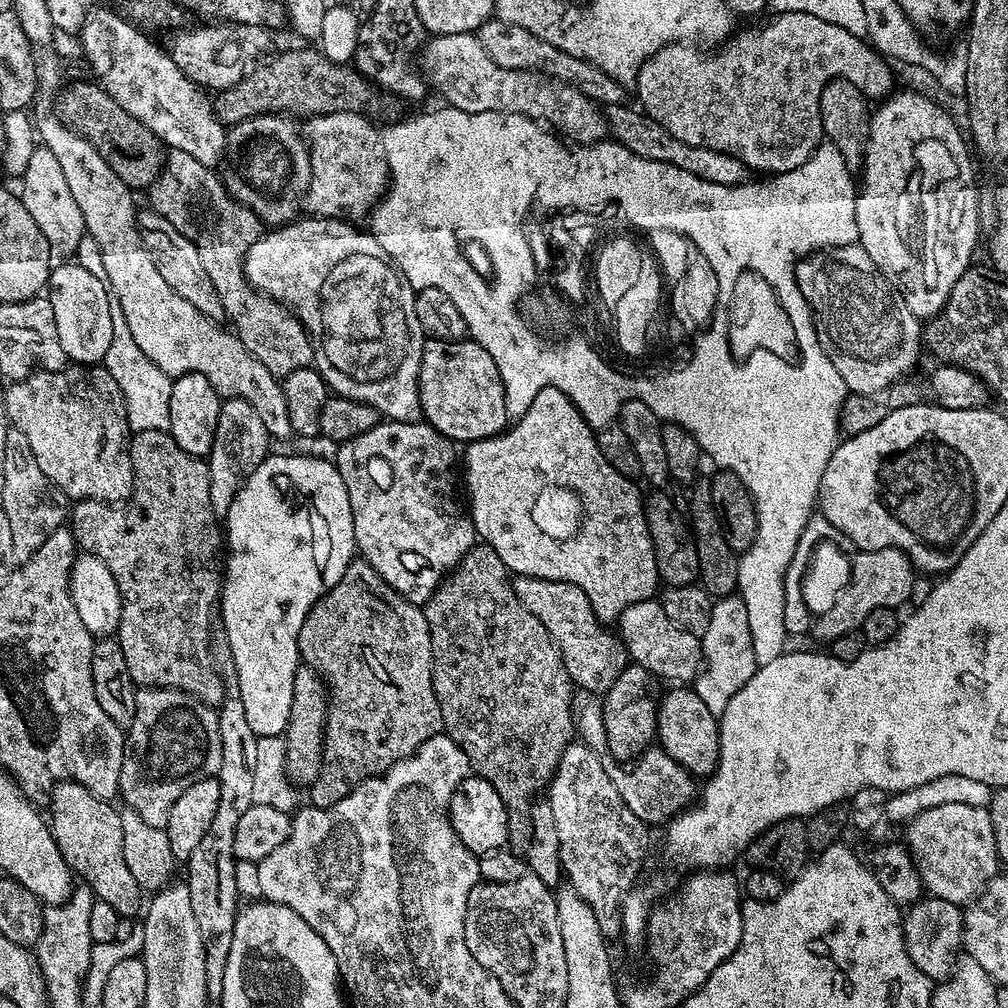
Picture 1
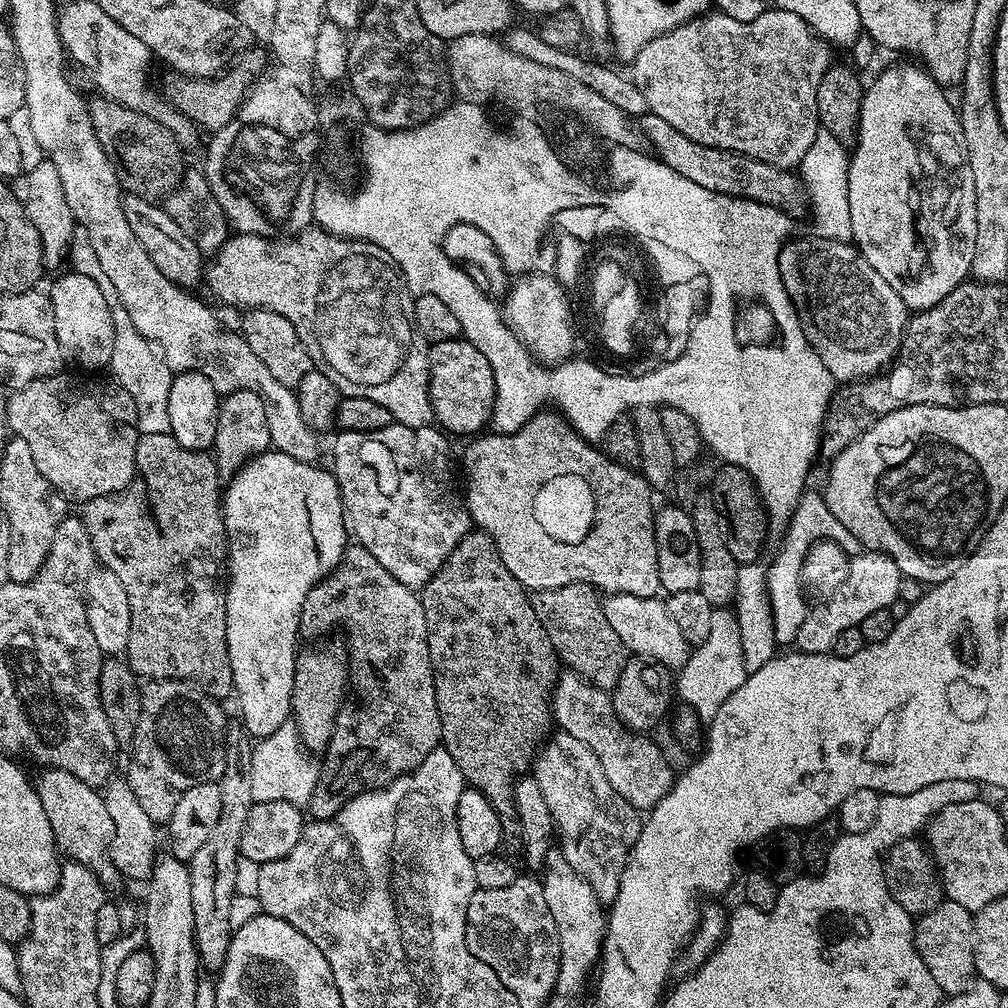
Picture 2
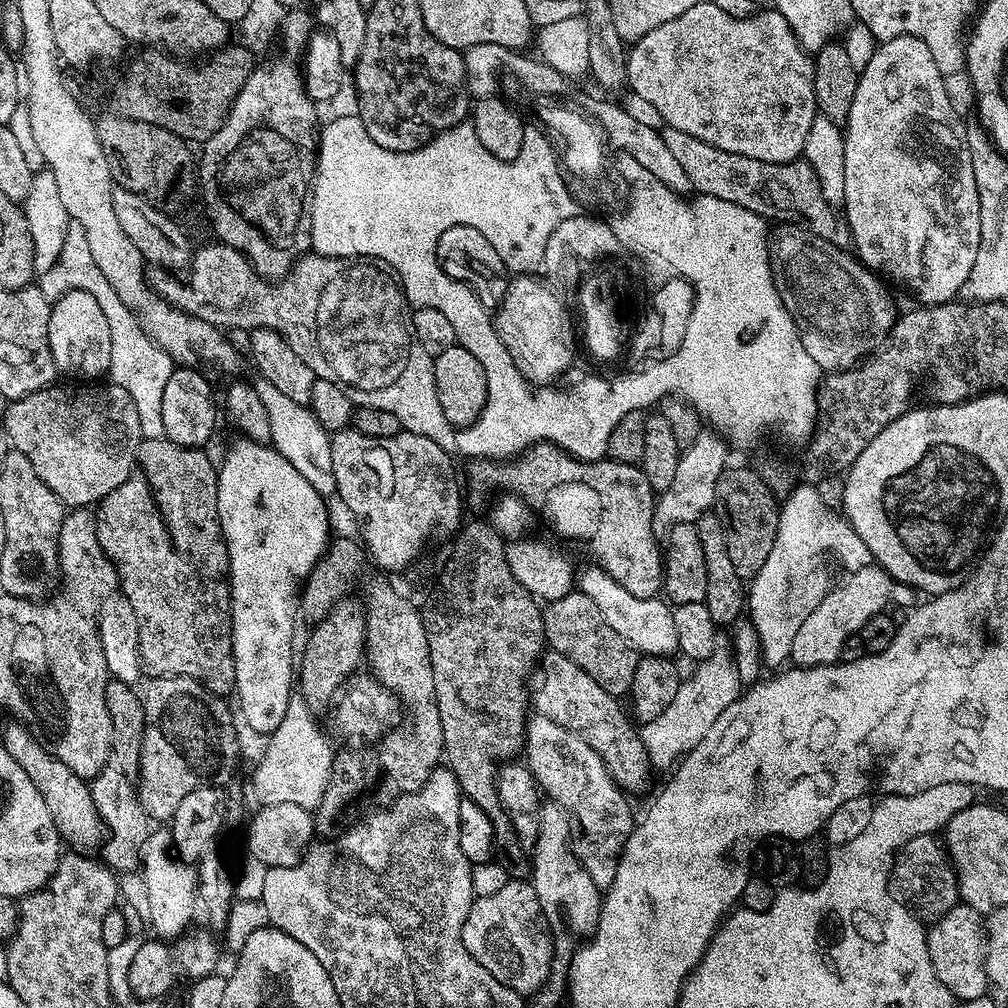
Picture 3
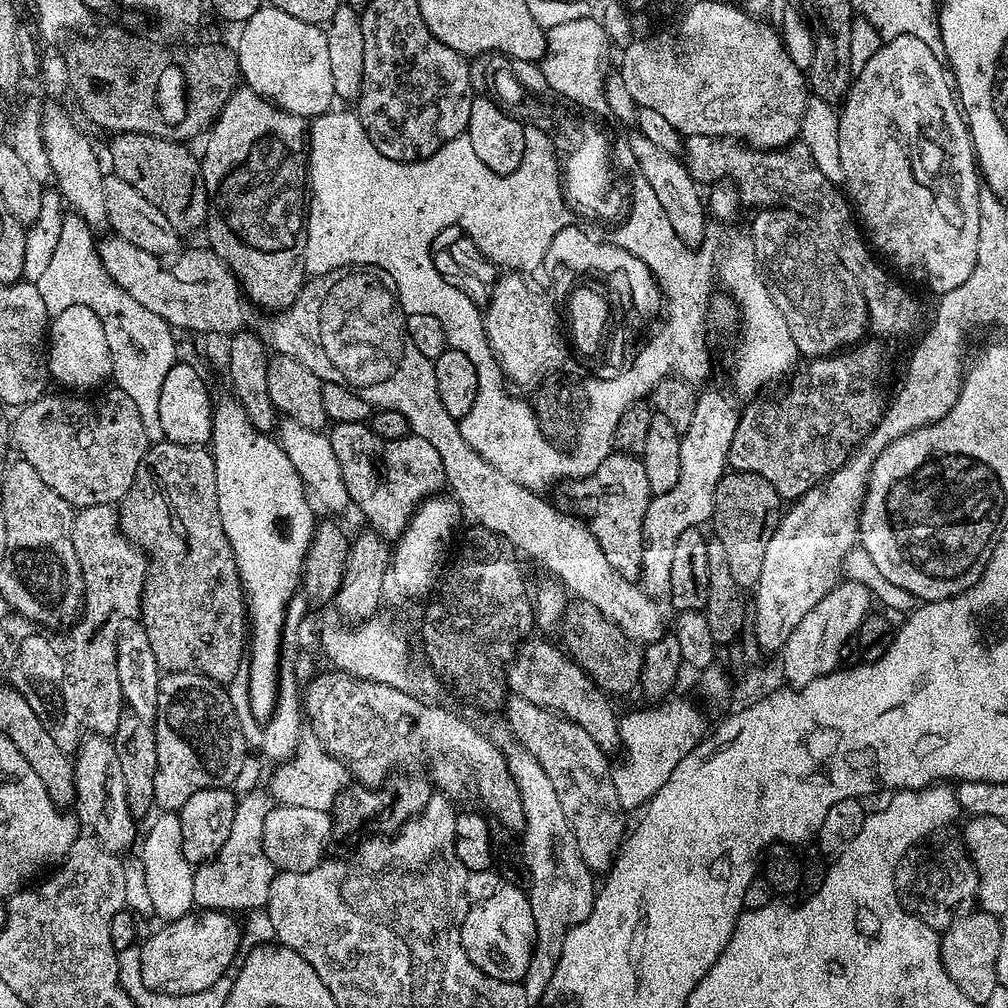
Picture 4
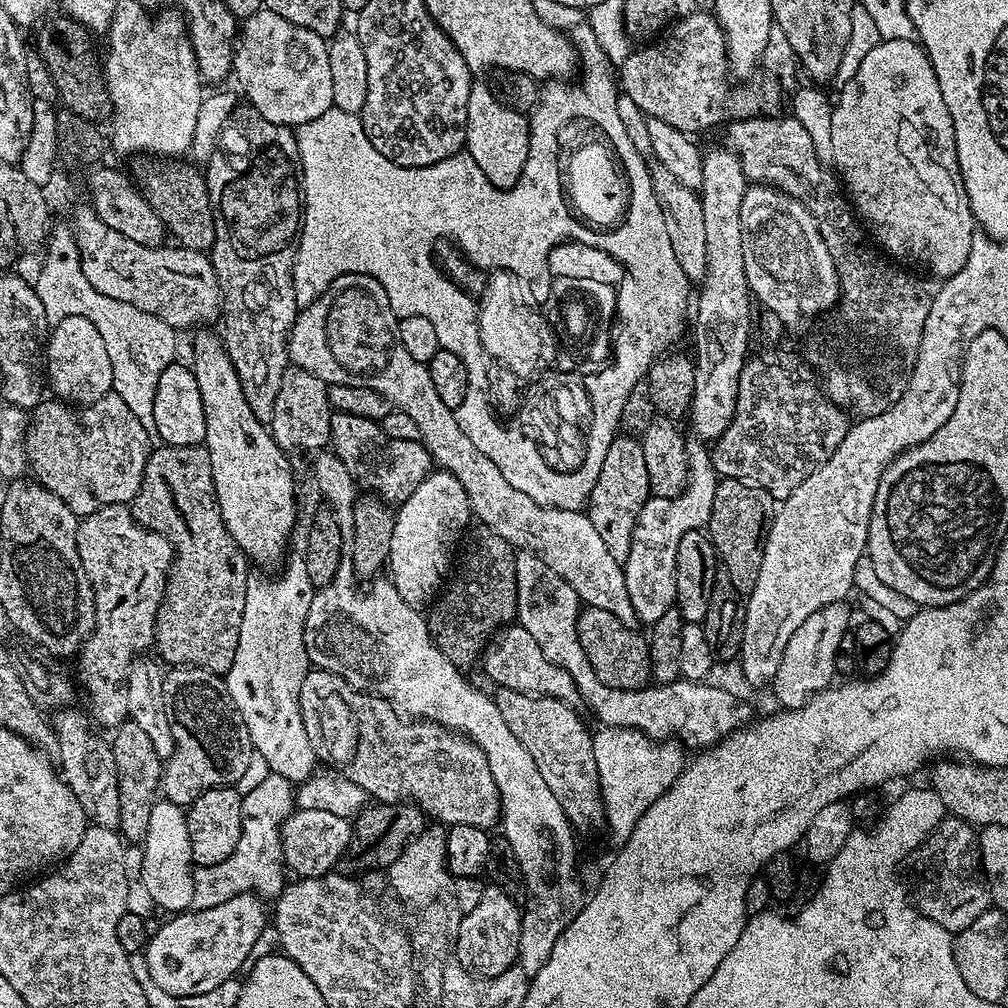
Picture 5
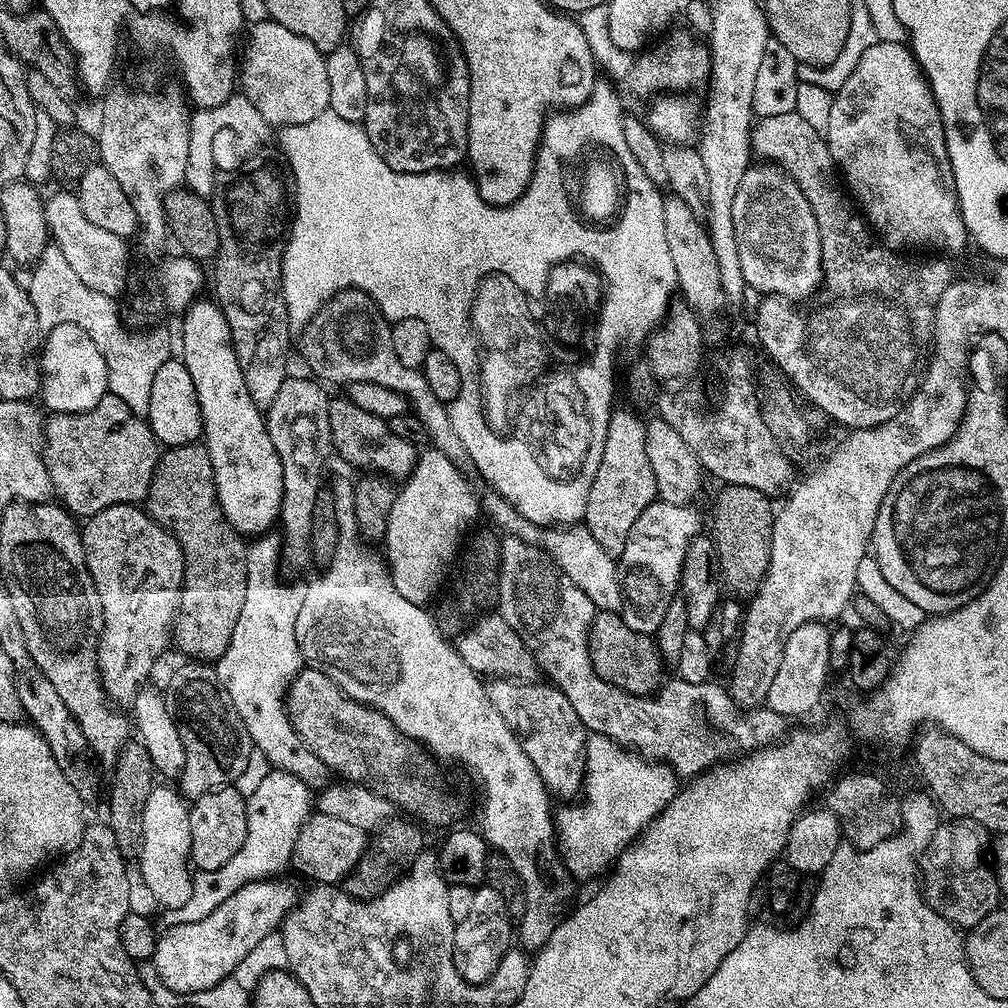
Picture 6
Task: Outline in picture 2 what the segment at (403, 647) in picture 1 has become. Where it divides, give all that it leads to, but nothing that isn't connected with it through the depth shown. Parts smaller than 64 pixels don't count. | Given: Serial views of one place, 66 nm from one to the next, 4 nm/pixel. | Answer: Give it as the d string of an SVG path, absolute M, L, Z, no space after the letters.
M355 542L349 543L338 566L329 576L319 580L310 594L306 594L306 602L302 602L301 637L324 638L327 632L335 628L344 628L348 635L346 651L350 661L350 676L354 688L356 684L360 705L349 712L348 709L341 711L336 717L328 749L322 754L314 794L306 805L307 815L312 820L328 820L355 796L393 784L405 772L413 772L442 744L430 646L426 638L426 614L420 596L398 582L398 578L394 578L394 574L390 574L390 570L386 570L386 566L382 566L382 562L378 562L378 558L366 550L366 546Z

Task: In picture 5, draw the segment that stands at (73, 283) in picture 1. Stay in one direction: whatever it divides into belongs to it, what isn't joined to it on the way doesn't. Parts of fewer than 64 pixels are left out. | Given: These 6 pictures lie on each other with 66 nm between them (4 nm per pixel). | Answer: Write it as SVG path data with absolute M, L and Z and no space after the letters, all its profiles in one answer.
M71 316L55 321L46 340L46 380L59 399L73 406L93 404L112 391L106 342L102 342L102 334L98 334L98 328L88 318Z

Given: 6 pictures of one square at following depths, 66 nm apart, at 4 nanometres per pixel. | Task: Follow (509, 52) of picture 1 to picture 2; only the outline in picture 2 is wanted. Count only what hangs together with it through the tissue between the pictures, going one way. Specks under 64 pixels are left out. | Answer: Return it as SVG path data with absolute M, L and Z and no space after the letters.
M509 27L502 36L504 47L511 50L515 56L528 58L538 62L540 66L550 66L553 70L564 70L566 74L570 74L570 78L575 78L577 82L583 82L586 86L590 86L590 90L598 90L598 94L602 94L602 98L606 98L606 102L618 106L618 110L622 110L630 117L639 118L649 115L646 98L642 98L642 90L638 90L638 86L633 82L631 75L624 73L623 76L622 73L608 68L612 66L604 62L597 62L591 58L583 60L582 57L575 56L575 51L556 49L542 40L539 31L532 29L531 32L528 28L516 27Z

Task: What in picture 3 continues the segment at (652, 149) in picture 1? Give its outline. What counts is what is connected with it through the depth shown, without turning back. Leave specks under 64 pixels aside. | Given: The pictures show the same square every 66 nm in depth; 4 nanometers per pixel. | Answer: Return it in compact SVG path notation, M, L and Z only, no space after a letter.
M665 127L662 135L666 147L674 153L674 159L686 170L688 183L699 195L712 195L737 203L746 210L766 218L767 221L787 222L792 226L803 226L815 236L824 240L835 241L836 232L840 232L839 243L844 246L852 244L852 232L848 221L839 211L832 209L830 201L824 197L824 188L820 185L821 173L808 163L807 159L791 160L785 164L758 162L742 154L730 154L730 150L718 150L694 134L682 134L682 130Z

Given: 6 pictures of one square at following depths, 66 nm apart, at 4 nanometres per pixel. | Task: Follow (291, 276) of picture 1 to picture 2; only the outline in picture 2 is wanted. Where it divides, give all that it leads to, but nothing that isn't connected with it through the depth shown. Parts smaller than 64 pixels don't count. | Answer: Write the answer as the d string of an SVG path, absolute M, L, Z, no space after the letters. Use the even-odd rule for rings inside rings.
M309 226L303 232L299 232L291 238L280 238L273 242L271 239L263 236L245 236L243 234L233 235L224 244L219 245L215 249L216 257L212 261L207 261L206 267L202 272L202 280L208 288L221 300L224 304L241 304L241 309L251 310L253 308L265 308L271 312L282 314L282 318L286 318L286 322L290 322L290 326L294 326L294 334L298 334L298 338L302 342L302 346L308 348L308 353L312 359L312 367L317 372L326 374L326 378L330 378L330 382L334 382L334 386L340 392L341 396L357 396L358 398L370 398L373 402L378 402L382 406L386 406L386 410L390 410L393 421L397 424L405 424L411 428L427 428L433 423L432 403L430 402L430 394L428 393L428 350L430 347L429 341L425 340L424 335L418 330L416 319L414 318L414 293L408 288L407 282L404 281L402 270L392 261L390 254L386 254L386 250L382 250L378 246L374 246L365 240L345 240L343 236L331 236L329 232L324 231L319 226ZM334 332L346 332L350 338L356 336L358 342L366 342L364 348L360 350L388 350L386 354L380 354L382 358L386 356L390 360L390 350L392 356L398 356L396 368L392 372L396 372L390 378L384 378L380 382L370 382L370 386L366 386L366 382L358 382L348 378L346 374L342 374L326 356L326 340L330 340L334 336Z

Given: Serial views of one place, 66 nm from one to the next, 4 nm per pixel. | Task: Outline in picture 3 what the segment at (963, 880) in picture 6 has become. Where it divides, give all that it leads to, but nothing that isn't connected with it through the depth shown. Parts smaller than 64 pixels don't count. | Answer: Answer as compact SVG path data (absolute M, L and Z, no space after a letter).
M935 835L910 838L892 861L892 877L888 879L892 897L905 904L917 918L924 922L935 922L942 918L960 900L960 887L956 881L956 868L948 856L948 849Z

